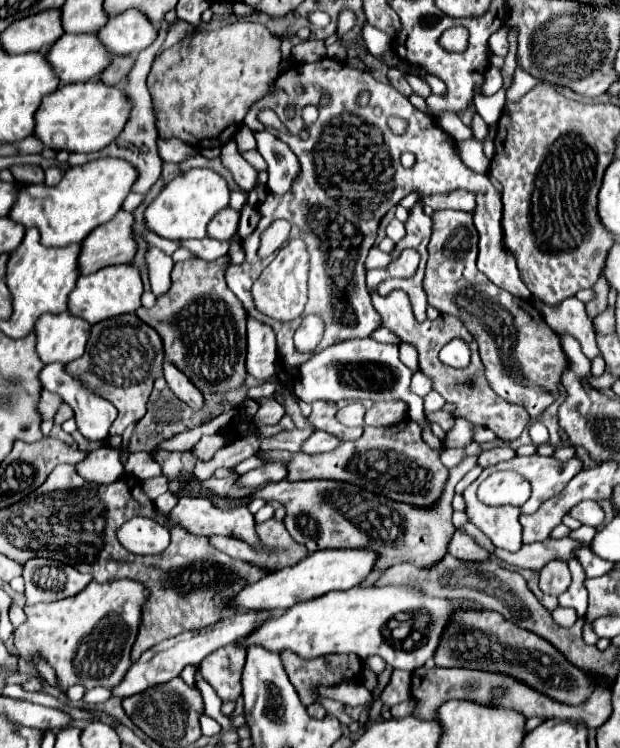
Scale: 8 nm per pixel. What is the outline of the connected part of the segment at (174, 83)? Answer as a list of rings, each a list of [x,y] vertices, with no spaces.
[[[235,22],[219,30],[197,30],[193,36],[177,42],[169,50],[163,50],[155,58],[147,78],[157,118],[157,130],[161,136],[157,138],[159,156],[165,162],[181,162],[187,156],[197,154],[197,148],[201,150],[225,146],[239,132],[249,108],[267,94],[271,80],[277,78],[281,62],[279,46],[281,40],[273,36],[265,26],[255,22]]]

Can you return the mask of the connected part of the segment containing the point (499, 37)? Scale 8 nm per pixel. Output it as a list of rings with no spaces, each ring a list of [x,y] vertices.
[[[501,28],[499,32],[495,32],[495,34],[489,38],[489,46],[491,46],[491,52],[493,52],[495,56],[505,58],[507,48],[509,48],[509,42],[507,42],[507,30]]]

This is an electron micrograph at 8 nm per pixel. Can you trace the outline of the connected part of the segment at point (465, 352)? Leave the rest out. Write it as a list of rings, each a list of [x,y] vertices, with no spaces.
[[[463,340],[447,342],[447,356],[439,356],[439,360],[451,368],[465,368],[469,364],[469,346]]]

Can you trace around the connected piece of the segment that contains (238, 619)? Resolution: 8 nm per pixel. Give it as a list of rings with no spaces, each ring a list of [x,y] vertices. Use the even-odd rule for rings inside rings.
[[[229,614],[227,618],[215,622],[213,626],[205,626],[201,630],[191,630],[191,632],[183,632],[175,638],[169,638],[165,642],[155,644],[153,648],[149,648],[147,652],[141,654],[141,658],[137,662],[131,664],[131,668],[127,670],[127,674],[123,676],[123,680],[111,688],[111,698],[127,698],[133,694],[139,694],[155,684],[163,684],[169,682],[171,678],[179,676],[179,672],[189,666],[189,664],[199,664],[207,654],[215,652],[221,646],[233,644],[235,638],[243,638],[243,634],[247,634],[247,630],[253,630],[259,622],[263,622],[263,618],[267,618],[267,614]]]

